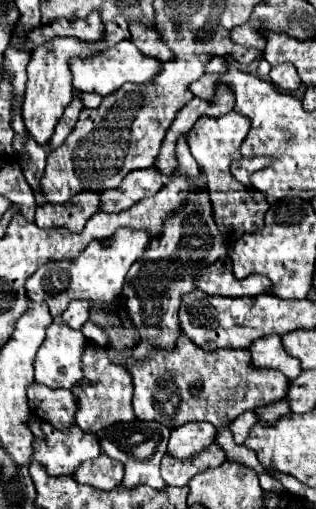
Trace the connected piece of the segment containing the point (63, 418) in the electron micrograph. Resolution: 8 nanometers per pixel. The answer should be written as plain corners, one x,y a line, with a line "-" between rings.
31,384
27,390
31,410
37,418
49,420
55,428
67,428
75,418
75,398
71,390
51,390
43,384

